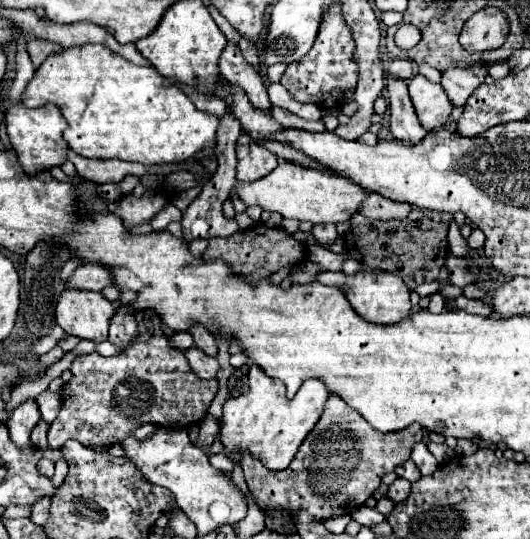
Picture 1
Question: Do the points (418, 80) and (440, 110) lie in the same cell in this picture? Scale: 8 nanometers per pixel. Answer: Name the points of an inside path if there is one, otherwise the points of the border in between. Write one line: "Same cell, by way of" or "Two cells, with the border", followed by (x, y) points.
Same cell, by way of (427, 96)

